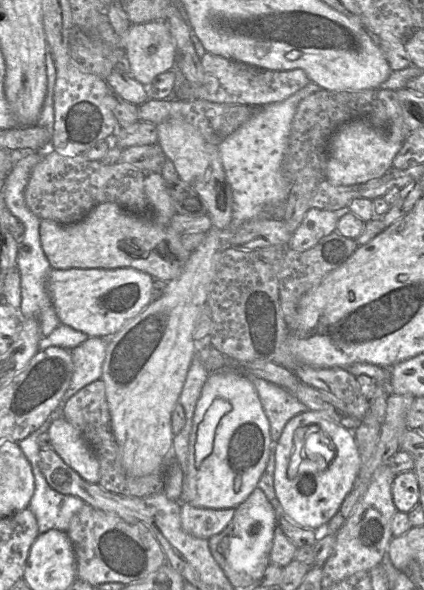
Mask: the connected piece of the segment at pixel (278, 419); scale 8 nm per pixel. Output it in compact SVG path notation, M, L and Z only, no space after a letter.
M252 374L243 375L246 375L249 378L256 389L264 412L269 420L271 439L276 442L277 446L277 441L282 434L286 423L294 416L307 411L308 407L300 402L290 391L284 389L283 387L277 386Z

